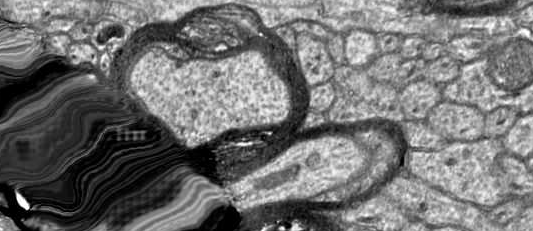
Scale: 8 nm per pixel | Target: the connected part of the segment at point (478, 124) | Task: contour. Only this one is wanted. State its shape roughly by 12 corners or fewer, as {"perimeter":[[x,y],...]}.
{"perimeter":[[439,102],[422,121],[445,143],[482,139],[484,115]]}

